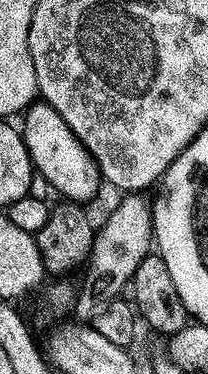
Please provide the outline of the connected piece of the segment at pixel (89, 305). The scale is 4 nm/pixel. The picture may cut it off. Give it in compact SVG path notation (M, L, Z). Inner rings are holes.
M126 193L122 200L114 207L114 212L106 219L103 227L97 228L94 237L94 250L85 264L86 276L82 279L82 287L77 292L72 304L73 318L78 321L92 321L108 301L119 298L122 291L131 286L136 265L144 261L144 257L151 254L152 240L154 238L154 216L152 203L142 193Z

